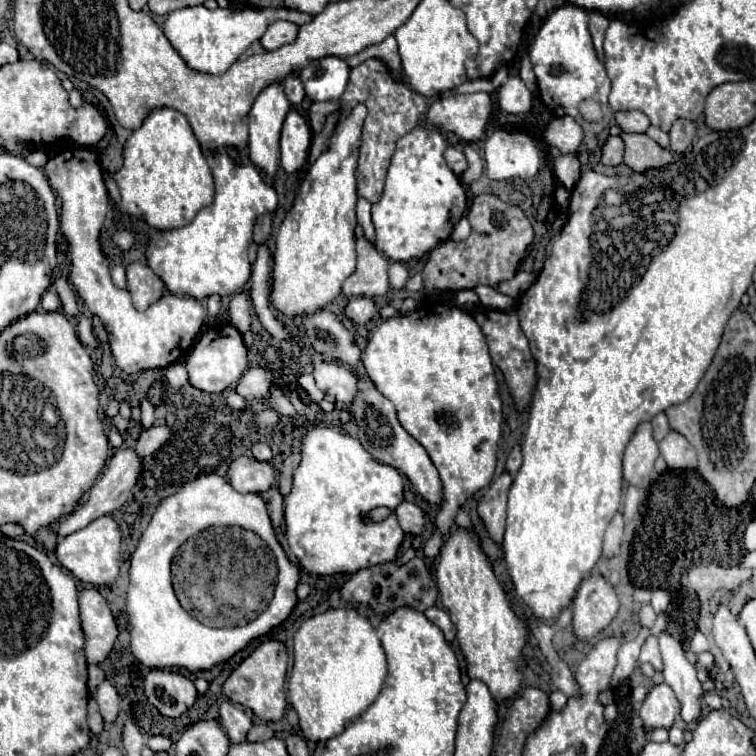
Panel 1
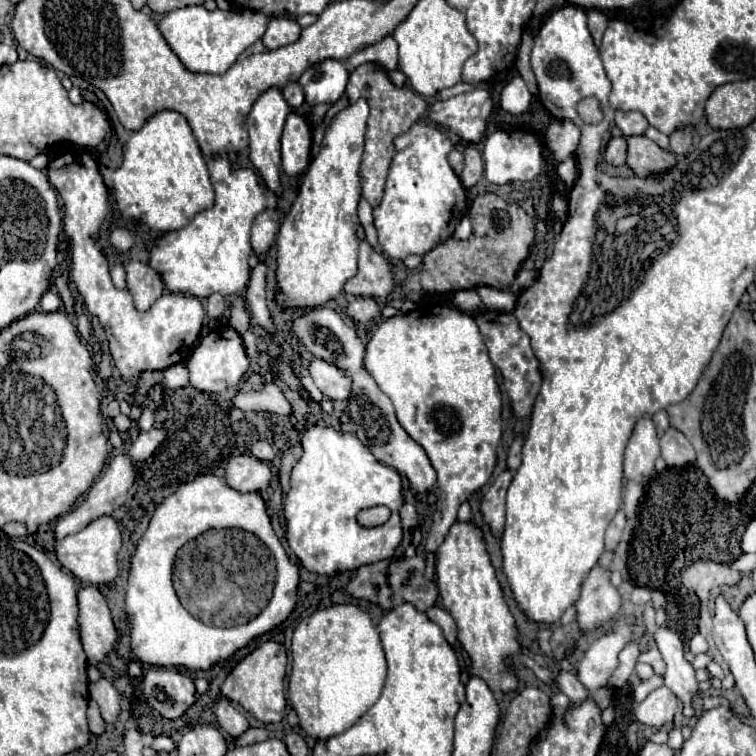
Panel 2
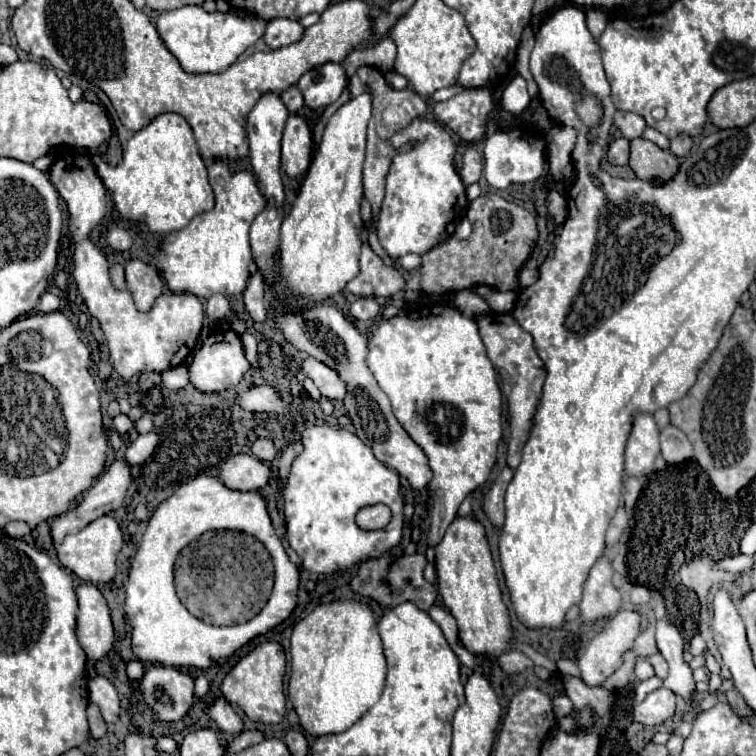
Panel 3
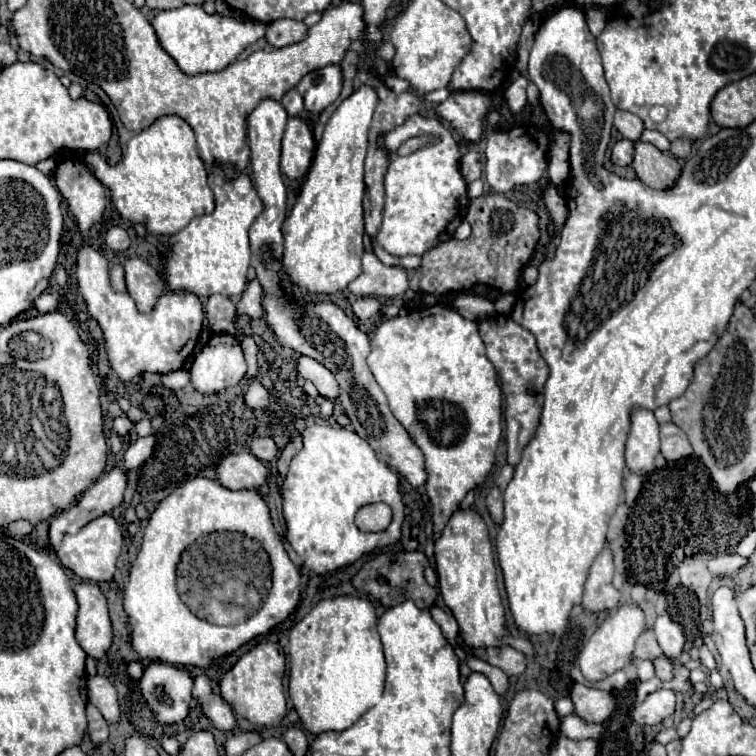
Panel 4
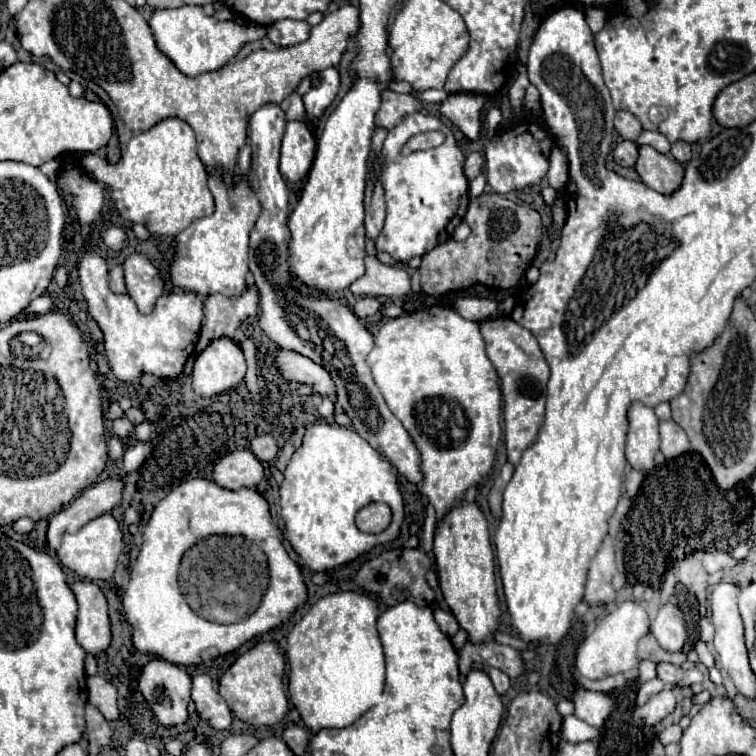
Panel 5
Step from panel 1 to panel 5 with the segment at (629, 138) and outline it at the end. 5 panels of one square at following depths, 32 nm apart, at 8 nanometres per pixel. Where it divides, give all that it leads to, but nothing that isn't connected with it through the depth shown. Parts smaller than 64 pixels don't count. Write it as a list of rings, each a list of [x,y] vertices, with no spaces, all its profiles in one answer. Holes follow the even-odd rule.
[[[638,146],[634,168],[646,186],[662,194],[672,194],[684,176],[684,166],[680,162],[668,154],[660,154],[652,146]]]

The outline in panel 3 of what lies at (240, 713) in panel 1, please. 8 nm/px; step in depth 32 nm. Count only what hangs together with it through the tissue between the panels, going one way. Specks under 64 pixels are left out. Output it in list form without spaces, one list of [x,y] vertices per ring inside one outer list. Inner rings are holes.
[[[216,698],[216,702],[210,708],[210,716],[216,722],[216,726],[224,732],[238,734],[244,730],[242,716],[230,706],[230,702],[226,702],[226,698]]]

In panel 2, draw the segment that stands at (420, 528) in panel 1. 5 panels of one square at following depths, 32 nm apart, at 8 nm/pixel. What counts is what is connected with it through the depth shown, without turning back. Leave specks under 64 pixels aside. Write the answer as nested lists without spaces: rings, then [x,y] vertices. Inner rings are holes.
[[[404,504],[404,506],[400,508],[400,522],[402,522],[402,528],[404,528],[404,530],[416,530],[418,524],[420,524],[418,510],[416,510],[412,504]]]

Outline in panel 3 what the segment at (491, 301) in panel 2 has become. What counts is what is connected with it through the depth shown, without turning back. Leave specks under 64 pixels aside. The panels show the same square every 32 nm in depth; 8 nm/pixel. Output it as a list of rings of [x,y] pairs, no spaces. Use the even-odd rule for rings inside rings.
[[[480,286],[480,296],[486,300],[486,304],[500,314],[510,314],[516,302],[516,294],[514,292],[500,292],[500,290],[492,290],[488,286]]]

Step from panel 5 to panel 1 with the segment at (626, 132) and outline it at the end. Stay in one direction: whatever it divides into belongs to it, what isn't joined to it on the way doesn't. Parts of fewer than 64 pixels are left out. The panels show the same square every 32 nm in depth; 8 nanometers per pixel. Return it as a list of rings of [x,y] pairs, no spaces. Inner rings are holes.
[[[628,110],[628,112],[616,112],[616,124],[626,132],[646,132],[650,120],[640,110]]]

